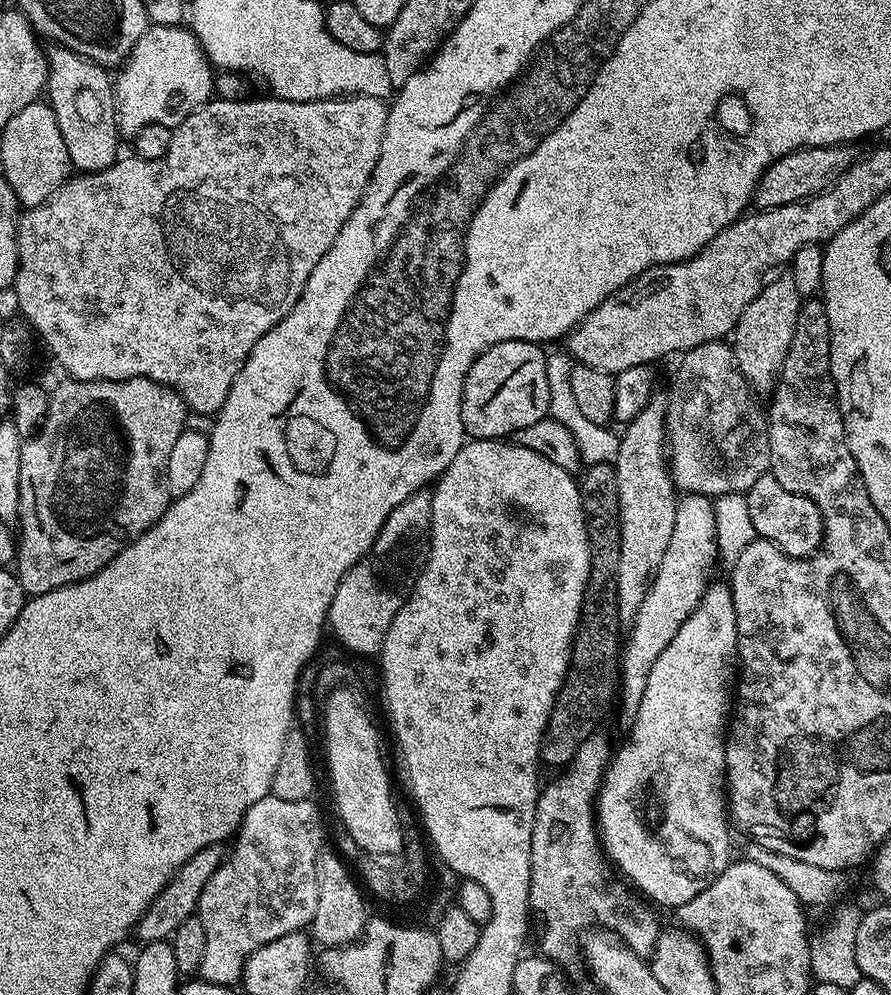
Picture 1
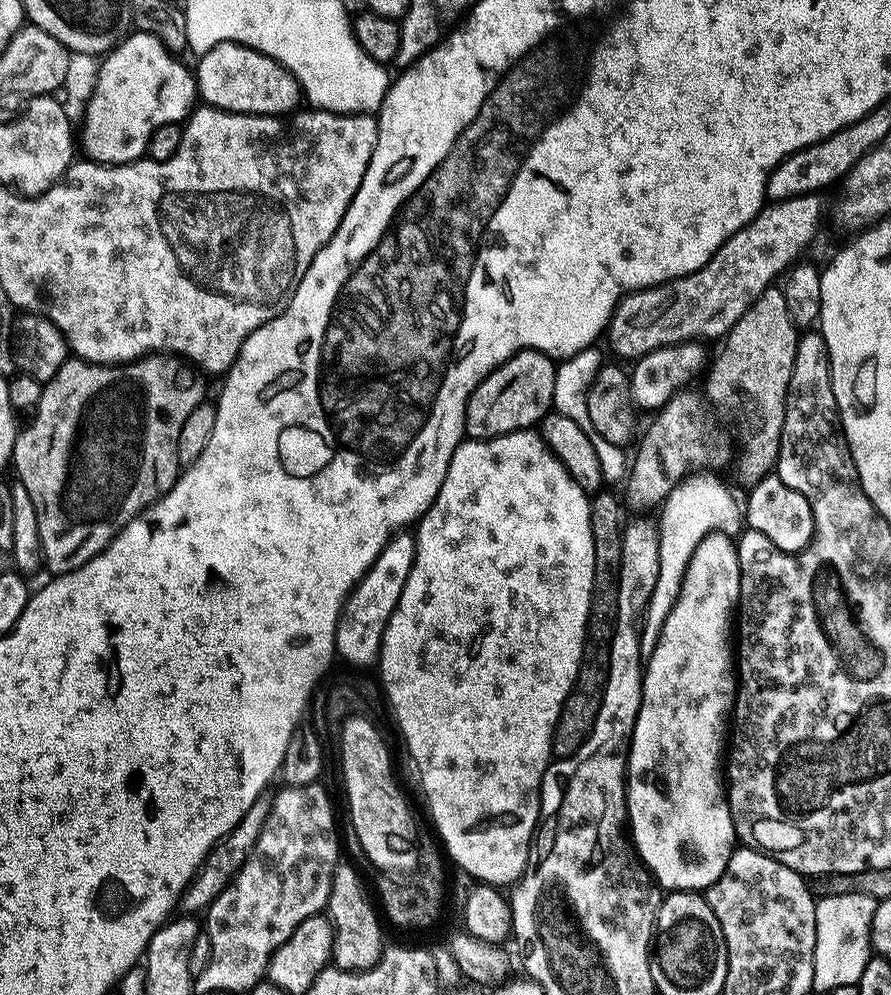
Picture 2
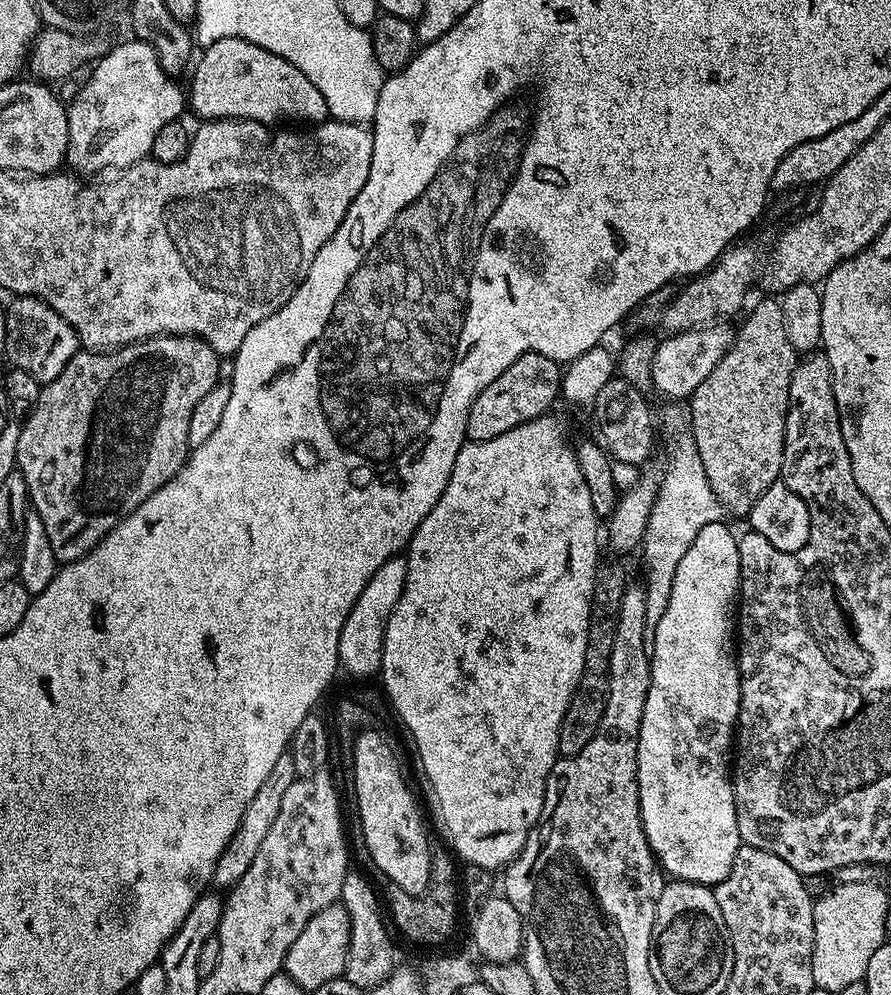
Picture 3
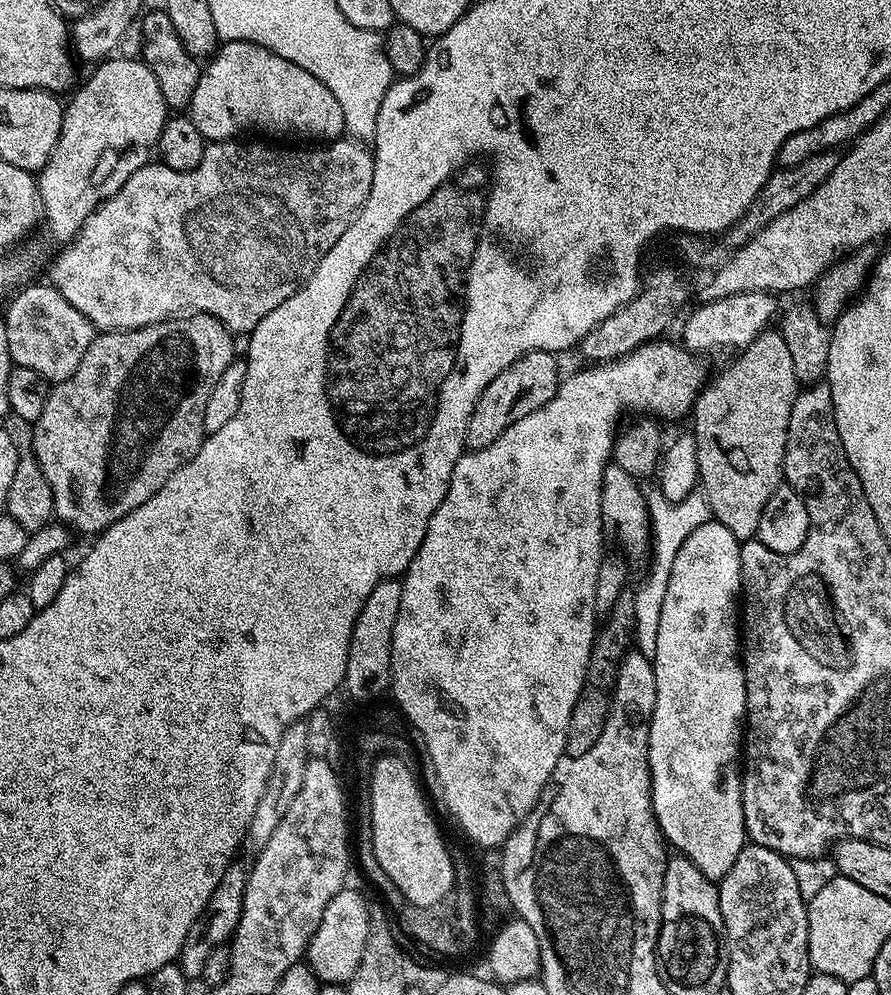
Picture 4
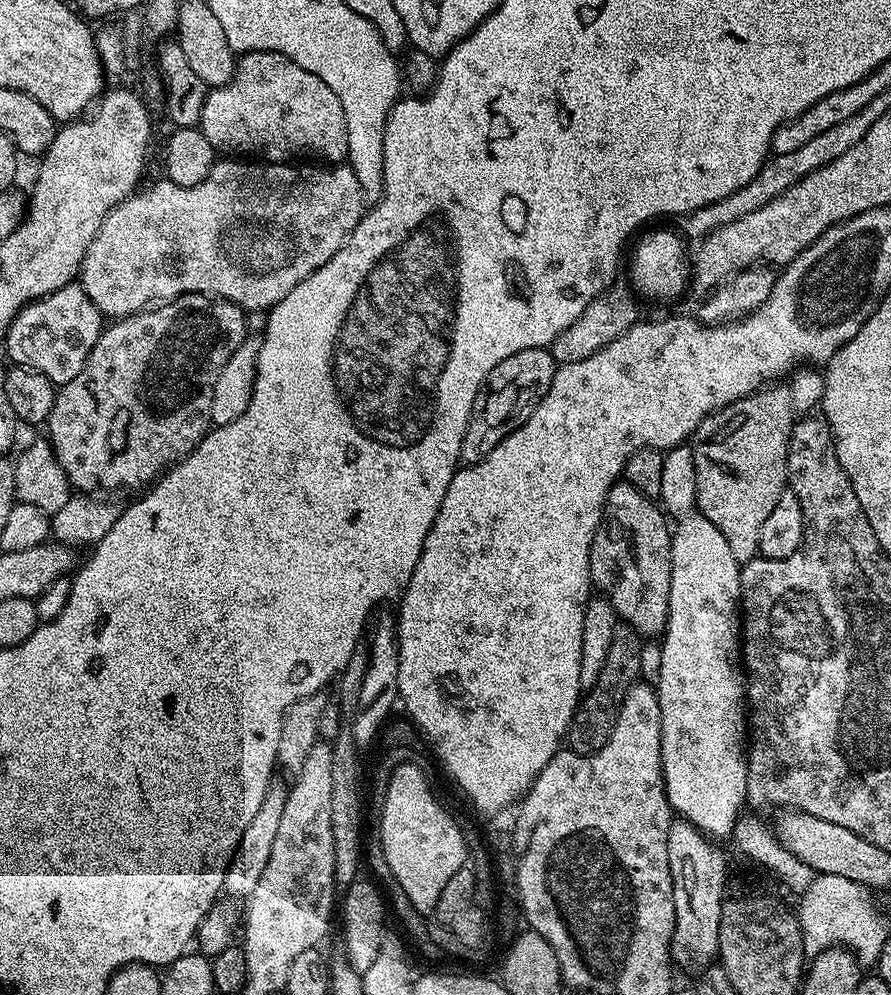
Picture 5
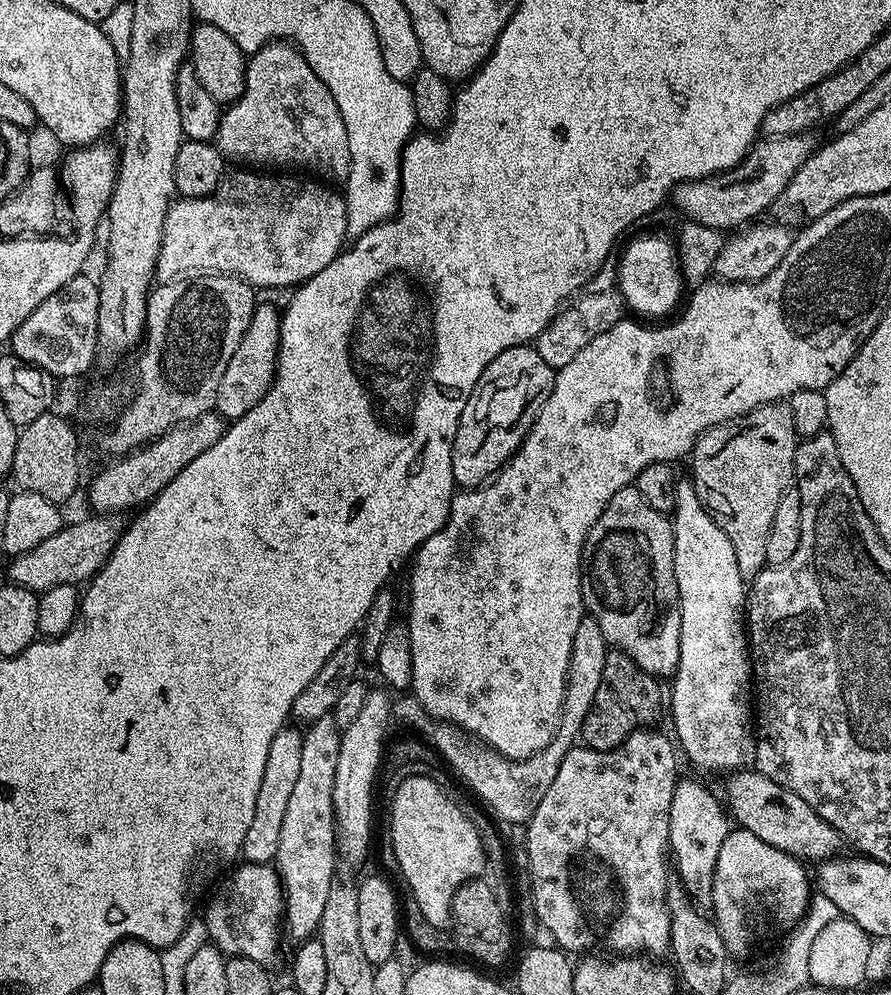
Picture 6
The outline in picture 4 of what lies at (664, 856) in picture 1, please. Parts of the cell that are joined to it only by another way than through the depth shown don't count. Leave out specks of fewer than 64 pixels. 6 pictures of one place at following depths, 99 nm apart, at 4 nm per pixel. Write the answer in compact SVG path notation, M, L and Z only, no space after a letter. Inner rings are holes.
M715 518L708 519L704 525L694 530L682 548L678 550L674 560L673 570L670 571L669 586L666 589L666 598L662 604L661 621L658 625L657 656L652 665L656 675L656 701L654 714L650 722L650 746L648 747L648 761L650 762L650 778L652 779L652 809L665 841L676 847L679 855L686 857L702 874L706 874L714 882L719 882L734 866L734 858L746 843L744 831L744 815L742 814L742 737L745 730L746 710L746 682L744 681L744 666L742 663L742 628L738 623L738 597L740 591L740 545L741 541L726 530L726 526L719 524Z

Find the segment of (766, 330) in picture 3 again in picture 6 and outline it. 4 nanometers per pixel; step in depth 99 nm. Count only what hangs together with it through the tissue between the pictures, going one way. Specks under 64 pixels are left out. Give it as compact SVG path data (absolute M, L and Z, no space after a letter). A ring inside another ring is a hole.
M786 402L763 404L753 412L748 412L727 424L707 428L696 439L690 453L692 473L690 479L704 509L714 518L718 530L730 538L734 549L734 558L738 561L738 574L745 582L755 580L757 574L768 564L766 541L770 534L770 525L774 522L774 513L778 501L787 488L794 484L794 454L798 437L794 426L794 414Z

